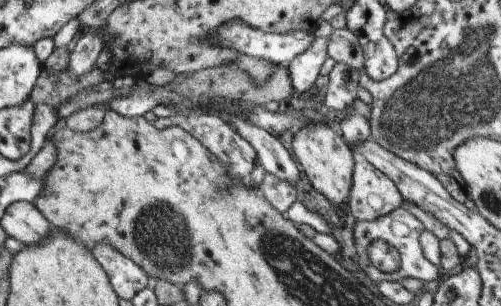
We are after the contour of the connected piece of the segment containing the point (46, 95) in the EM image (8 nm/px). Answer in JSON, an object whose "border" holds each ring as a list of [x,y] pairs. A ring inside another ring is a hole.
{"border":[[[43,67],[34,83],[33,91],[31,90],[30,100],[36,106],[61,106],[76,94],[101,83],[105,74],[110,79],[110,73],[104,73],[103,76],[97,67],[80,76],[71,75],[69,69],[61,74],[51,75]]]}

